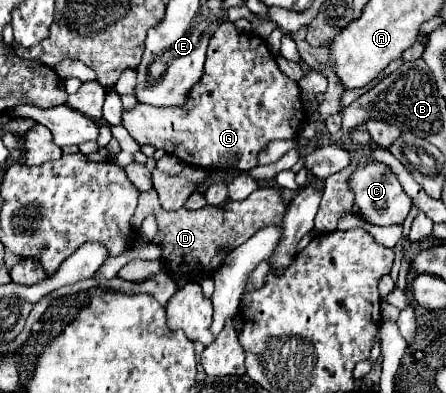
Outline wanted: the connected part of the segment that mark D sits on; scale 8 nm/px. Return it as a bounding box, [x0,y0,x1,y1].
[132,189,284,277]

